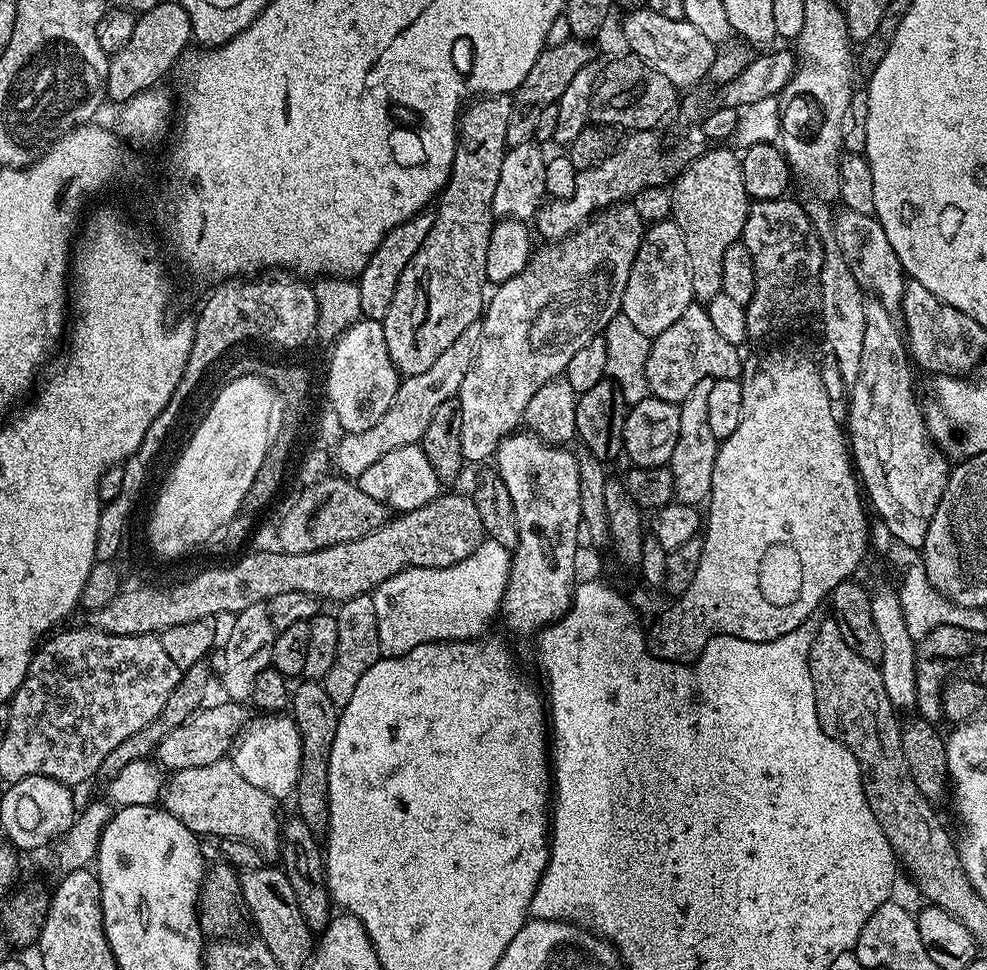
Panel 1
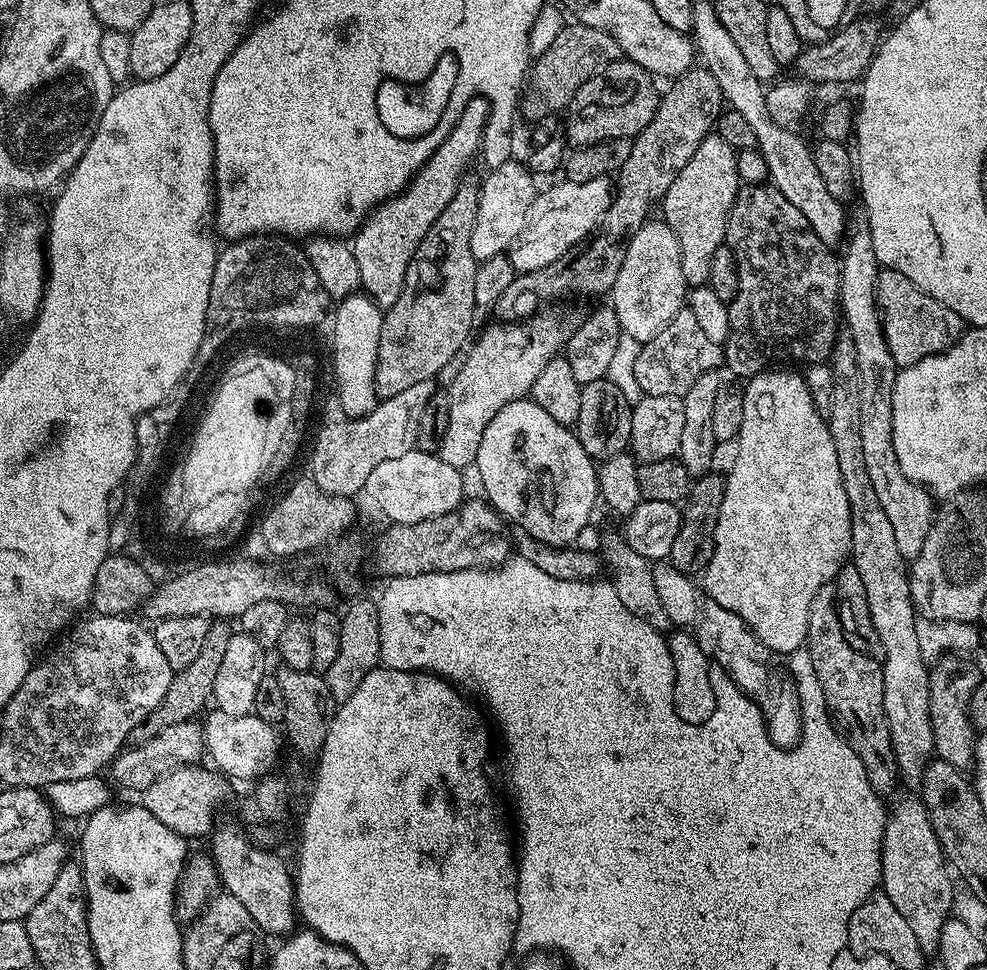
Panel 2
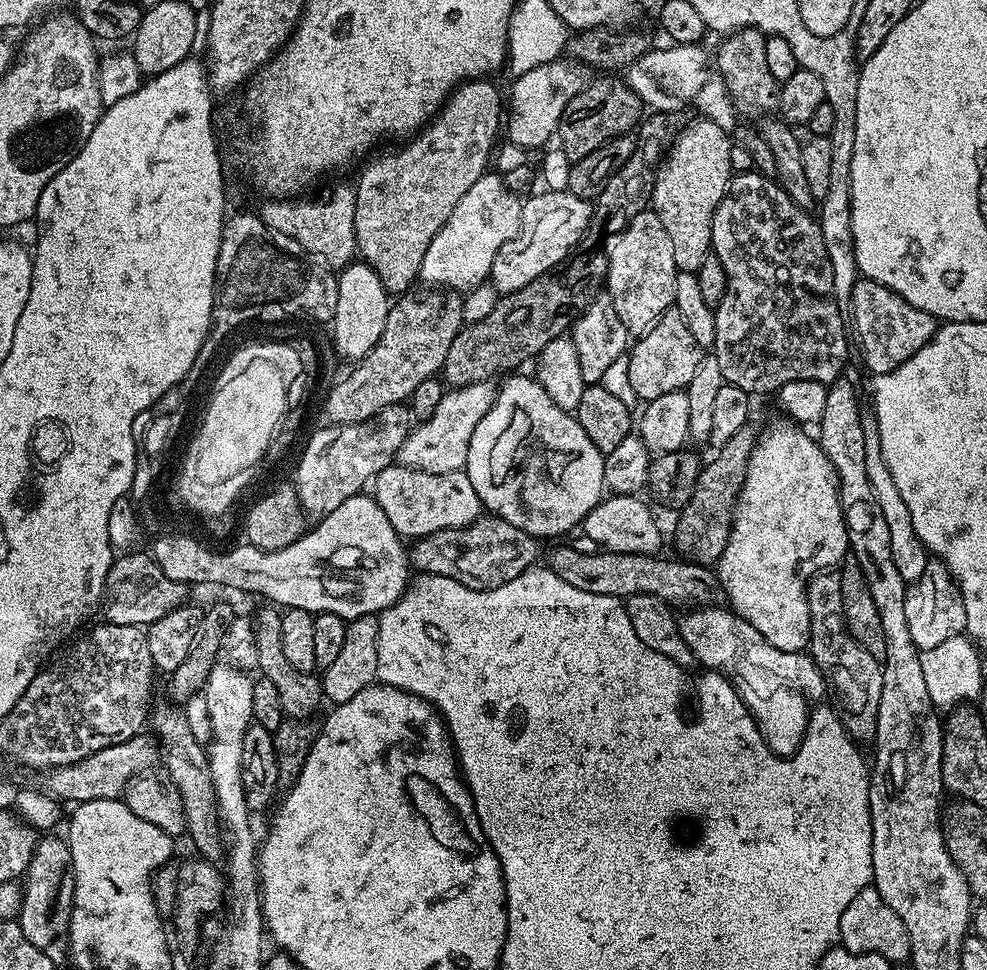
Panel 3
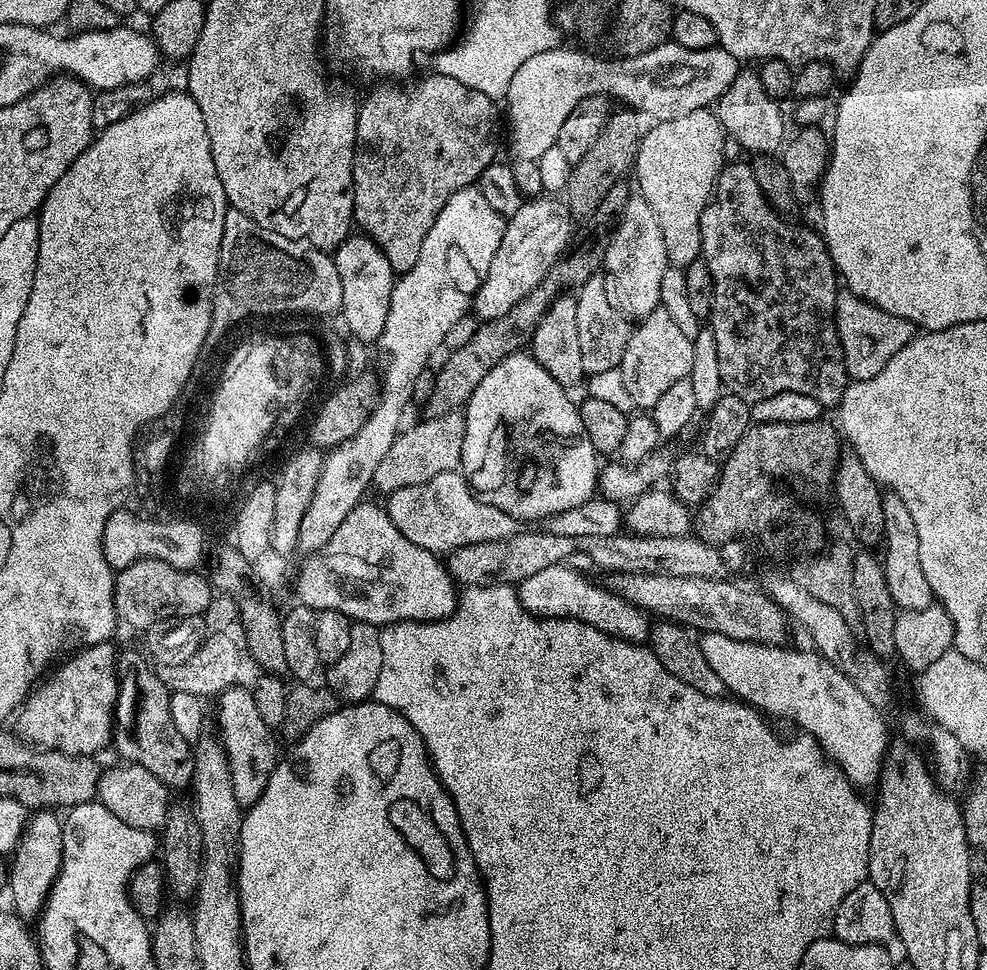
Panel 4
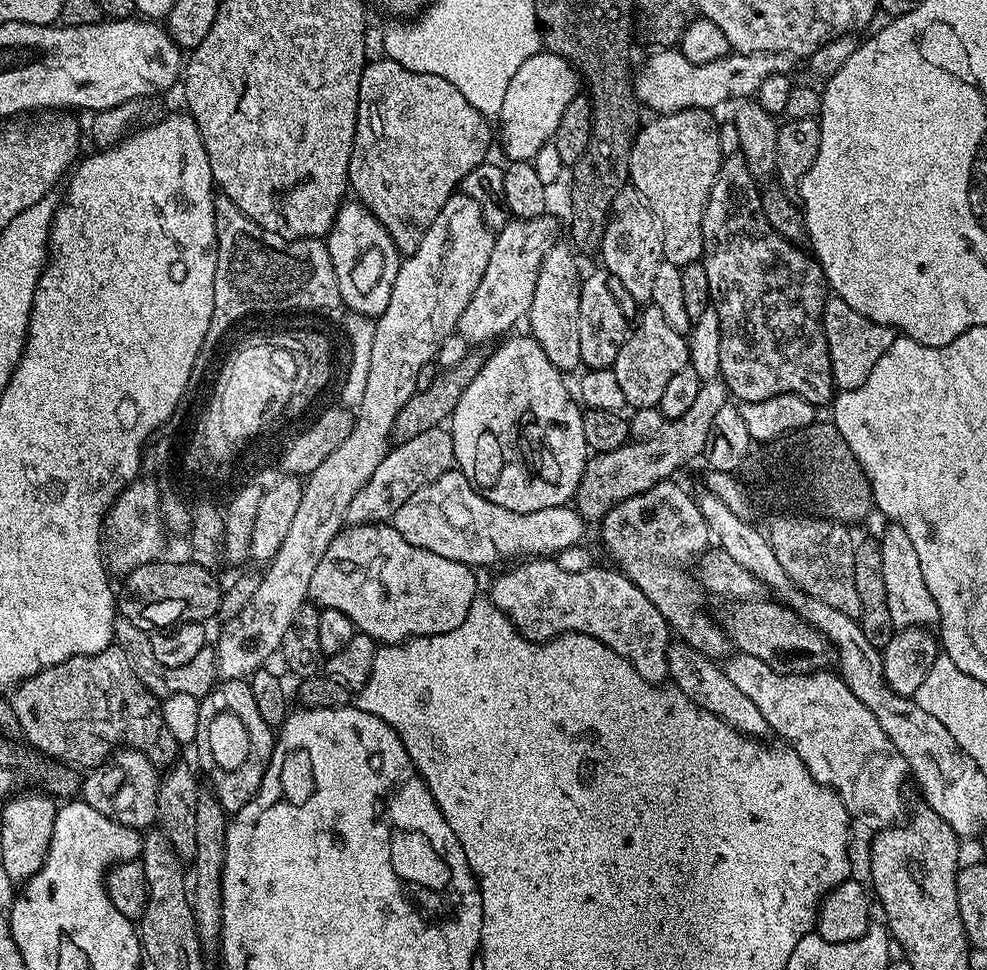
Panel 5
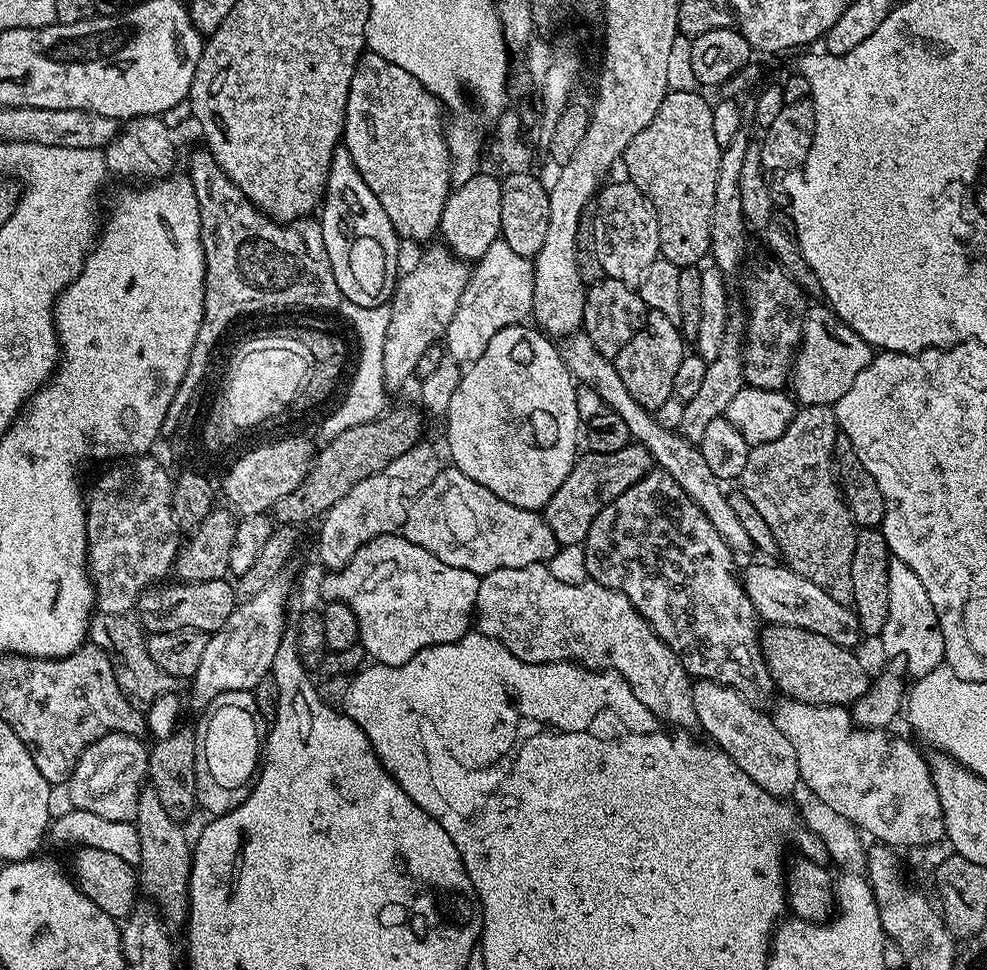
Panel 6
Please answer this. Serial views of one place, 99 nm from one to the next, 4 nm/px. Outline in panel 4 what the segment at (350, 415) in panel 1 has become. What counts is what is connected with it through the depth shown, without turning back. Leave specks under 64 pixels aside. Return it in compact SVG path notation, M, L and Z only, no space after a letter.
M350 234L334 249L334 259L338 266L338 278L342 278L342 306L340 312L344 316L344 324L352 331L351 335L357 340L365 342L379 341L382 334L382 326L386 326L386 314L390 310L390 298L392 297L392 285L394 273L390 262L386 262L386 254L373 240L363 234Z

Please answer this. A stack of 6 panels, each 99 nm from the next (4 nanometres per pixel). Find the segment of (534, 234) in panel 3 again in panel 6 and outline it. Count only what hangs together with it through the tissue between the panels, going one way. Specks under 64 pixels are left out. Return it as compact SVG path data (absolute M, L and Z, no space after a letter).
M503 238L496 240L480 260L475 261L469 271L466 290L462 290L462 298L458 298L458 310L454 310L454 318L450 318L450 326L442 341L447 355L454 357L461 366L473 364L482 354L486 354L486 346L490 346L490 338L498 334L498 330L506 330L510 326L527 321L532 314L534 302L534 264L529 257L518 254L518 250L510 250Z

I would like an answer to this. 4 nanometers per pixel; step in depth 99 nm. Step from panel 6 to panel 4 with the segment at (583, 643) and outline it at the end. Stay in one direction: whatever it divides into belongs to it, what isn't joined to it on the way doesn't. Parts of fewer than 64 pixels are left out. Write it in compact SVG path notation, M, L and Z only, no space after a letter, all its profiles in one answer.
M564 564L538 570L538 574L530 574L530 578L520 581L520 605L532 616L546 620L581 620L620 640L644 644L654 627L653 621L648 621L651 620L649 613L622 598L615 590L609 590L607 587L604 589L602 585L587 580L588 578L585 573Z

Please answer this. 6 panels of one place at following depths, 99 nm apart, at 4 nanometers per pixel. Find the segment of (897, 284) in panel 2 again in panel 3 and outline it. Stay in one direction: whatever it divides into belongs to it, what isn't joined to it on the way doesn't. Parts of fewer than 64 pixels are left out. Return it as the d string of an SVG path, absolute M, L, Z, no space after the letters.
M857 279L852 291L850 305L850 332L860 343L860 356L866 367L872 371L873 377L894 370L906 358L918 354L922 346L930 342L936 333L938 321L926 310L918 310L918 306L910 306L894 290L882 286L873 280Z

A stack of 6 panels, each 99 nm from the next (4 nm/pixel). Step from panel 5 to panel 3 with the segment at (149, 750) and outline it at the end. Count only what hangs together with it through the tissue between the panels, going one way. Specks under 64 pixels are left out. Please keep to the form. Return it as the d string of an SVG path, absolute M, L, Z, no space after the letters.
M157 703L150 712L150 728L152 724L151 731L158 737L162 768L168 773L174 786L178 786L184 807L186 832L189 837L192 835L192 844L200 851L197 853L205 860L216 862L224 856L224 837L220 830L220 820L216 816L216 799L210 778L208 754L205 745L191 734L183 711L175 703L165 703Z

